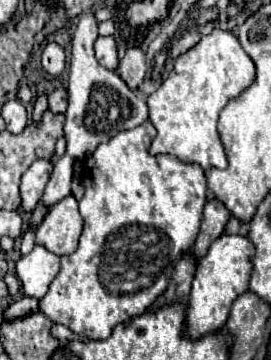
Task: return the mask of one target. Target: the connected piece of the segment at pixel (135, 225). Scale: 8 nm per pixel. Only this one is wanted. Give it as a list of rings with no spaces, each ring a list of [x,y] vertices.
[[[146,120],[138,128],[118,132],[118,136],[100,144],[84,162],[84,196],[80,200],[84,230],[80,244],[72,254],[62,256],[62,268],[52,280],[46,296],[40,300],[40,312],[44,312],[52,322],[64,324],[72,332],[90,340],[106,340],[116,324],[144,314],[166,290],[174,266],[186,252],[190,252],[200,230],[202,210],[208,200],[204,170],[198,164],[180,162],[170,154],[150,156],[148,148],[152,138],[154,126]]]

